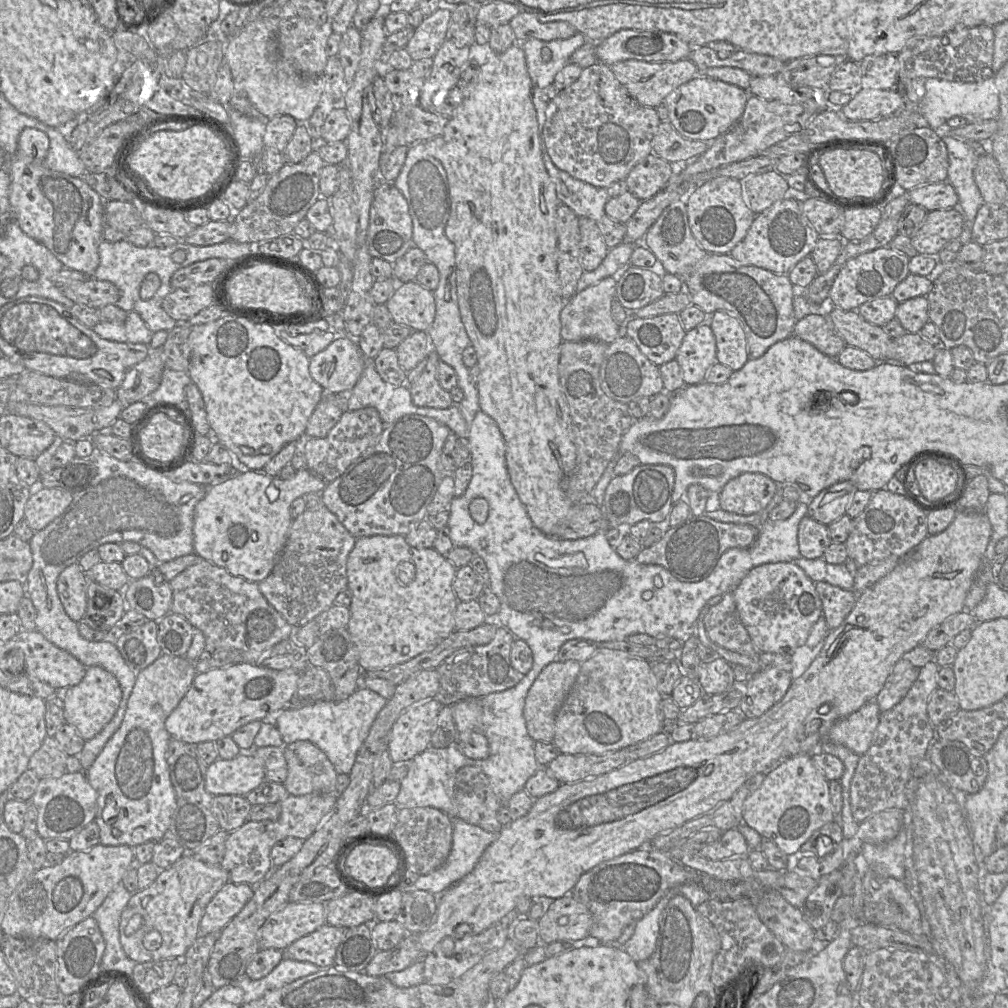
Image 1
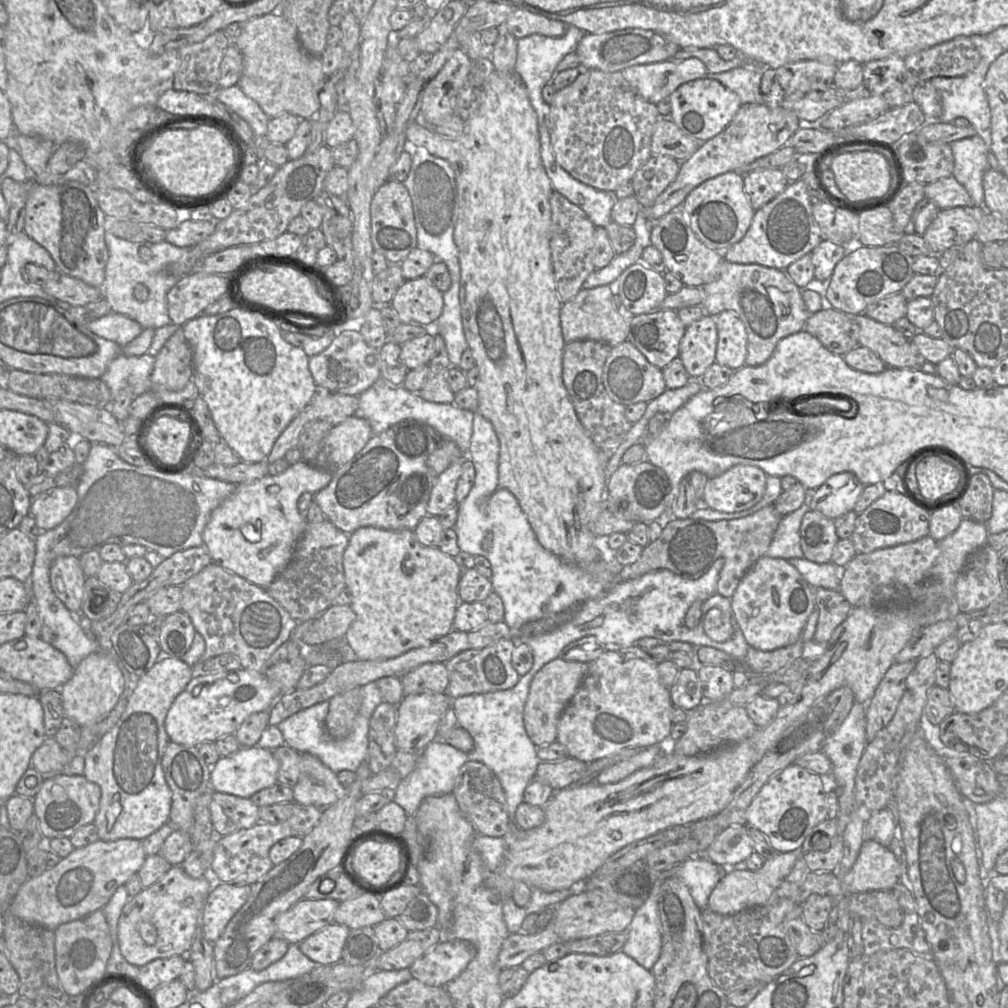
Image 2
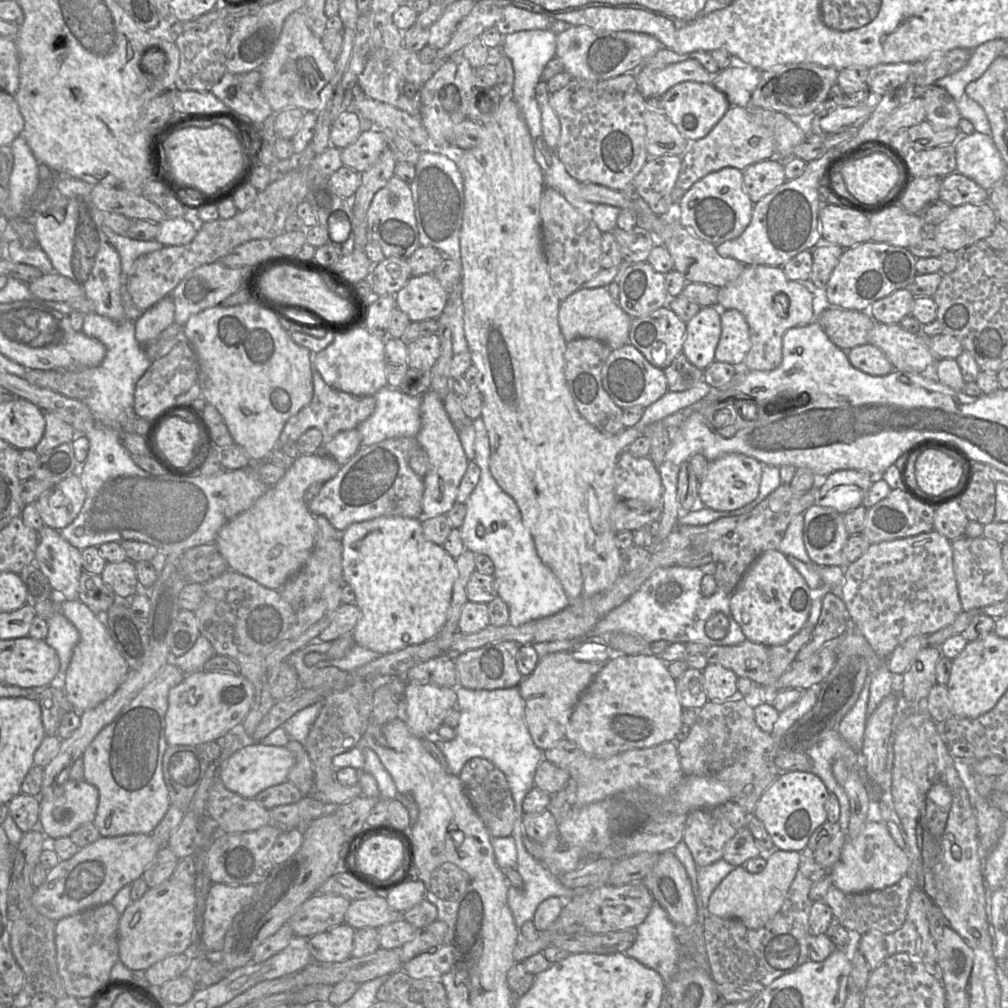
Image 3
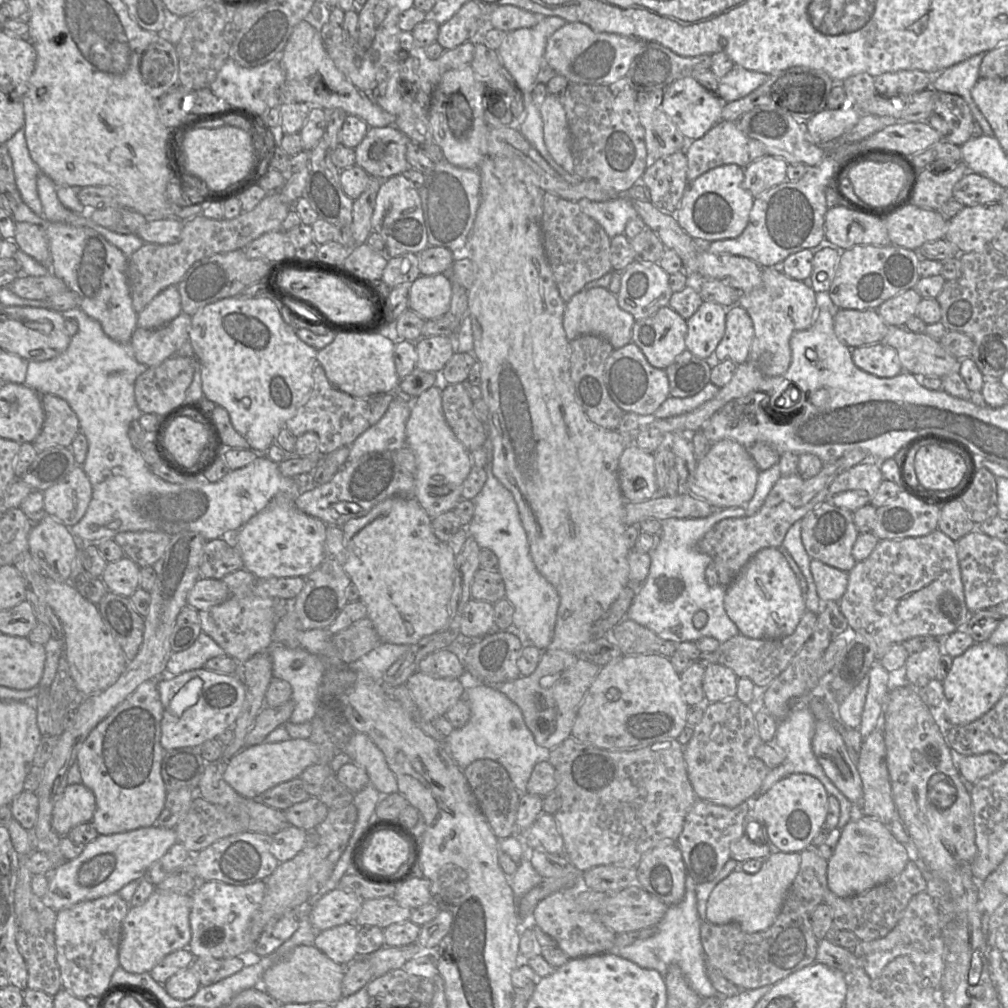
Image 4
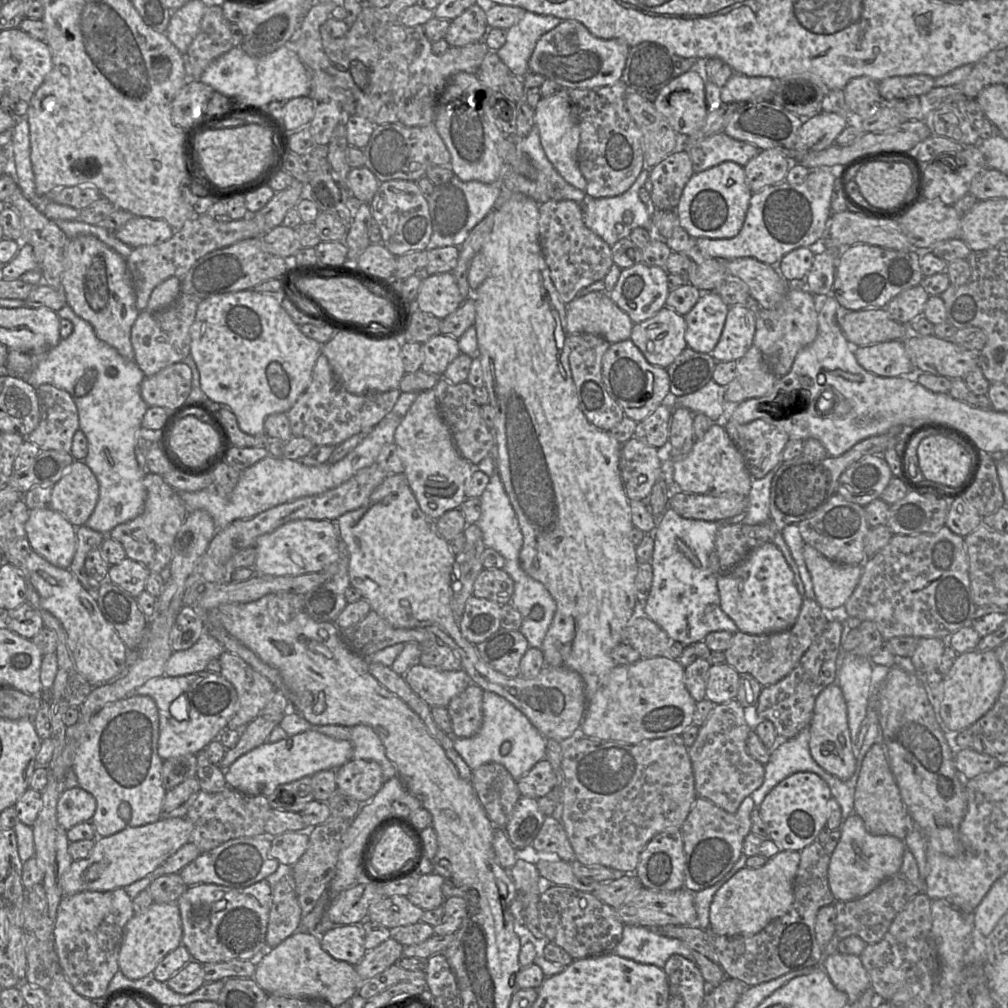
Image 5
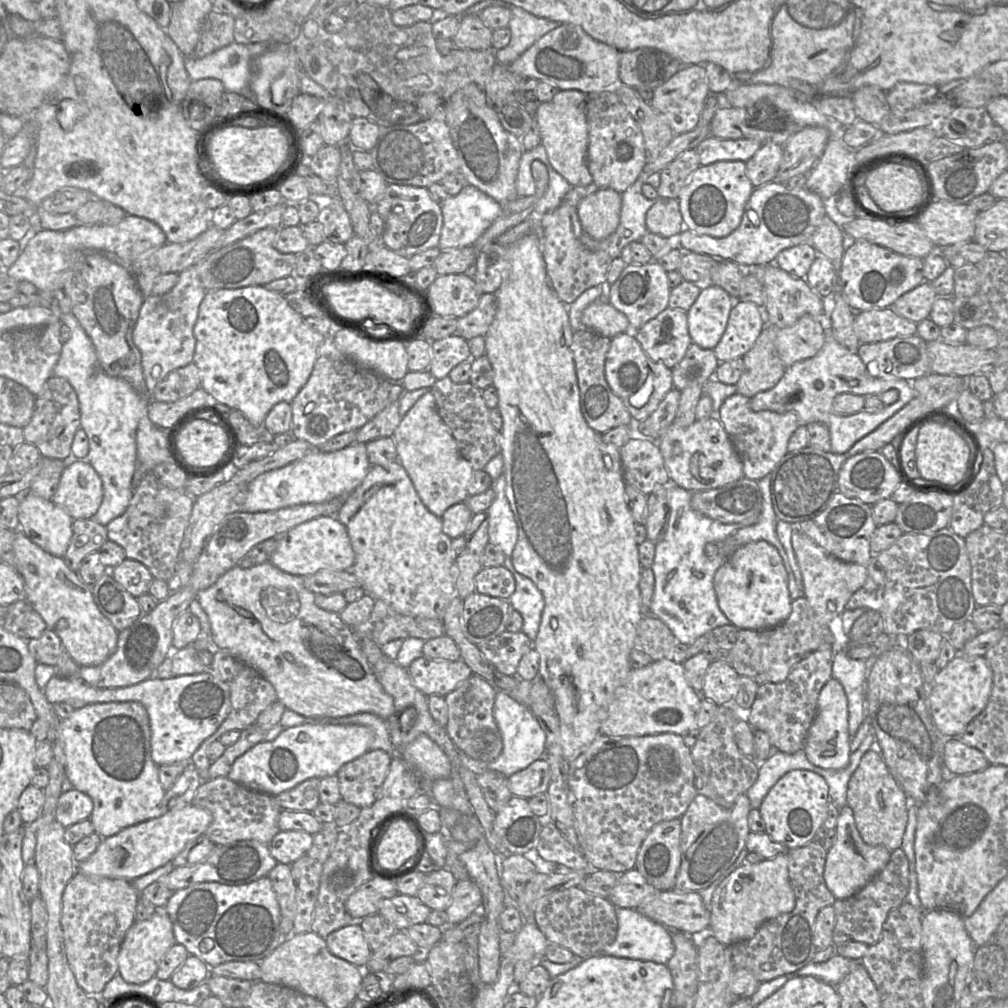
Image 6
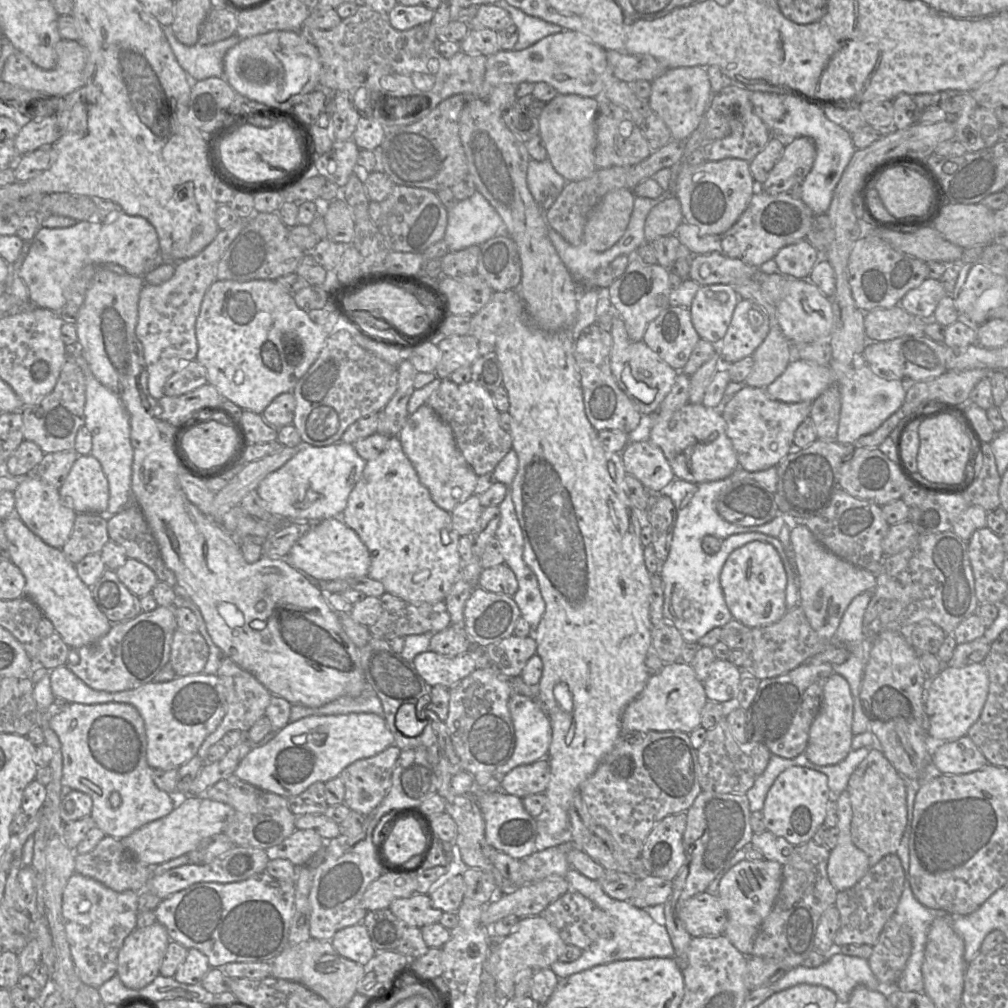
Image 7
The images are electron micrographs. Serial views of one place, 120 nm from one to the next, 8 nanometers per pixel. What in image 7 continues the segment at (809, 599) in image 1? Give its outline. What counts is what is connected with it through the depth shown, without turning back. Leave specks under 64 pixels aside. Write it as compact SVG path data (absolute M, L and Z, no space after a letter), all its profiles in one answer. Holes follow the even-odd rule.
M753 541L735 549L722 568L720 585L733 618L749 628L775 623L787 612L787 576L778 551L770 543Z

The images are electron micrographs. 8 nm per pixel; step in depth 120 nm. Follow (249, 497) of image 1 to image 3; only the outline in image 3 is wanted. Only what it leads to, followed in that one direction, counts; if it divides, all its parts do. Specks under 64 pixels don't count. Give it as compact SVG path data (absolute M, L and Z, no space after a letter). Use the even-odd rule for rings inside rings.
M300 455L294 459L279 482L269 486L252 507L235 516L219 530L215 544L229 570L247 576L264 587L280 590L284 583L305 565L315 546L316 519L305 502L305 491L316 482L325 483L332 479L340 468L340 464L326 455Z

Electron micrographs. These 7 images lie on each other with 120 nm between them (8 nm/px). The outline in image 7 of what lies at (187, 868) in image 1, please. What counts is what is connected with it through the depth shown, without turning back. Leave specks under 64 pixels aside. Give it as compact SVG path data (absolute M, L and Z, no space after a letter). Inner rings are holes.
M156 921L151 926L136 928L124 941L117 960L117 976L129 989L140 990L160 975L160 967L170 942L166 928Z

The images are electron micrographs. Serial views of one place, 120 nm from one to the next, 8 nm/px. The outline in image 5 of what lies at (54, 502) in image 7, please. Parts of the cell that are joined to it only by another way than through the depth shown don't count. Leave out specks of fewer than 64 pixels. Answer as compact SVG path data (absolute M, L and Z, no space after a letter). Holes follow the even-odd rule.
M50 507L32 509L25 523L31 548L52 565L68 569L76 551L76 527Z

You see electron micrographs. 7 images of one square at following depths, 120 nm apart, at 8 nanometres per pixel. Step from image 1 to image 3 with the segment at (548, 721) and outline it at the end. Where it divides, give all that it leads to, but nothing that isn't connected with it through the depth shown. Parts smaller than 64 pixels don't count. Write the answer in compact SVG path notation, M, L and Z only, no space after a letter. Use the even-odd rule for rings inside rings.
M555 652L541 657L535 669L518 685L524 700L525 722L531 738L544 751L565 738L573 708L606 662L580 662L567 652Z

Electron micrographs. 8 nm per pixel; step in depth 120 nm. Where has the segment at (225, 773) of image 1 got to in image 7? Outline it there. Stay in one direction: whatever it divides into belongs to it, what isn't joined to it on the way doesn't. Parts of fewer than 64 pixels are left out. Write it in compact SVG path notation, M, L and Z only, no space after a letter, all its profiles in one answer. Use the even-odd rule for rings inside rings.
M374 713L312 715L289 722L263 746L252 746L234 774L262 790L286 798L297 796L315 782L327 782L353 762L377 755L394 745L384 717Z

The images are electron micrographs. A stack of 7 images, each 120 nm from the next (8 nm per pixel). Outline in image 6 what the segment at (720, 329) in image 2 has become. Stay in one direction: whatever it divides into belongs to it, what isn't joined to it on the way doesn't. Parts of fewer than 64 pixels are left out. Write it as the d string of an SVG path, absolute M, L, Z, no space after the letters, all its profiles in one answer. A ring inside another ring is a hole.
M736 301L726 329L713 349L718 361L742 358L754 345L767 325L762 308L752 302Z

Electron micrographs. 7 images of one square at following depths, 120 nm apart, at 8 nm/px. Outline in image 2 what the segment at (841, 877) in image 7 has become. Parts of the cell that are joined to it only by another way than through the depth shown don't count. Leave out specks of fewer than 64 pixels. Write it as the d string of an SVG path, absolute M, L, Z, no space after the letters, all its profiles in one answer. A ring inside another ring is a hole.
M874 840L863 841L851 871L842 879L848 892L891 890L900 882L901 866L889 847Z

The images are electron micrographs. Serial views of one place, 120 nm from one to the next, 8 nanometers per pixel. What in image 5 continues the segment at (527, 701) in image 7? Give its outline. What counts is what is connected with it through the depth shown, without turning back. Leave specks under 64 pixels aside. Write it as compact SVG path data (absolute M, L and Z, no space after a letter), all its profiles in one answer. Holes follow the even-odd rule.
M483 692L483 720L479 731L471 737L453 737L455 750L471 770L487 762L503 765L517 781L546 755L546 738L512 703L500 695Z

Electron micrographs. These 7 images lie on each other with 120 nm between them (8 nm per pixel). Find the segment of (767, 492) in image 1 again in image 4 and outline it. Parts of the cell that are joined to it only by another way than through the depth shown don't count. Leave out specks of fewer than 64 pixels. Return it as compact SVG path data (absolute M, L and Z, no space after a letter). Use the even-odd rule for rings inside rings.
M723 439L713 443L707 454L697 461L695 471L690 477L689 493L705 500L714 508L744 506L755 493L759 471L742 444L733 439Z

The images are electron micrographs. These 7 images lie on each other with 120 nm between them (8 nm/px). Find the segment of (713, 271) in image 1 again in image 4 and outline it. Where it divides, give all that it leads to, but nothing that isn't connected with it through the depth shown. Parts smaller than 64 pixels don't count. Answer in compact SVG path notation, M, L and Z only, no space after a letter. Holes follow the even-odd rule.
M762 267L760 285L748 293L741 293L737 304L747 311L754 327L748 361L765 377L784 374L791 363L792 334L808 329L815 320L816 292L803 281L786 276L780 269Z

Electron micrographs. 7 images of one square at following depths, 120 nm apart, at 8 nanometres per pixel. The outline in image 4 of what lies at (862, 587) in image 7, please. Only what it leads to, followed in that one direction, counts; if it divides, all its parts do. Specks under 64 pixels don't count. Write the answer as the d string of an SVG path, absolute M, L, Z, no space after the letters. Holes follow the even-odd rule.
M816 559L811 560L810 569L821 602L839 602L847 589L848 572L829 566Z

